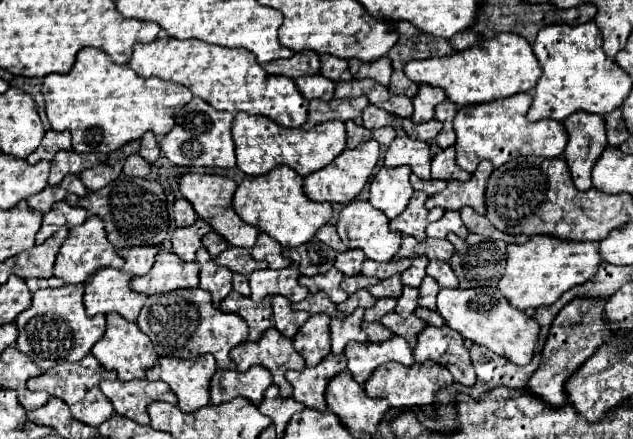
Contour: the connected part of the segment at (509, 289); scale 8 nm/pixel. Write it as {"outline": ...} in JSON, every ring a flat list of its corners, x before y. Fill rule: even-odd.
{"outline":[[533,236,525,244,507,246,507,266,497,288,519,310,549,306,563,292,593,280,599,264,599,242,563,242,553,236]]}

